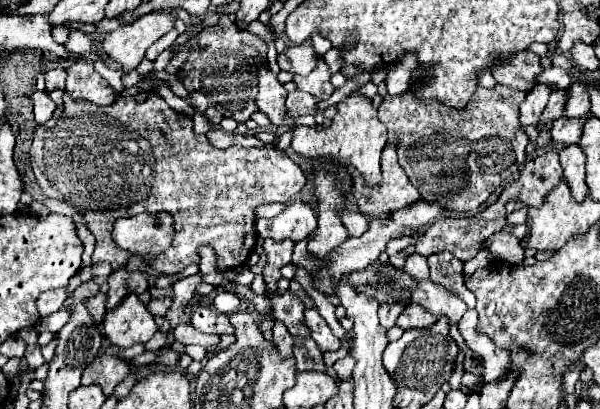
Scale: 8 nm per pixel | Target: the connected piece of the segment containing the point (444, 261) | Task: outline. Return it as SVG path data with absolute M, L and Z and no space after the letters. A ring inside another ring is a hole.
M440 252L440 254L432 254L428 258L428 266L430 266L430 278L432 280L436 280L438 284L446 286L450 292L454 292L456 296L460 296L468 304L468 310L474 308L476 298L464 286L464 280L462 280L462 262L460 260L456 260L450 252Z

